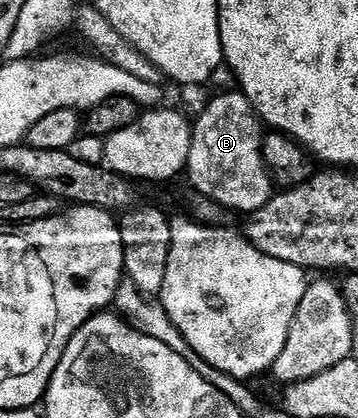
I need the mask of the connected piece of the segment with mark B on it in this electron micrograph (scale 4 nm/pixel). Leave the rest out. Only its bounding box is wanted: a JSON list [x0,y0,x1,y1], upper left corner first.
[185,89,273,213]

